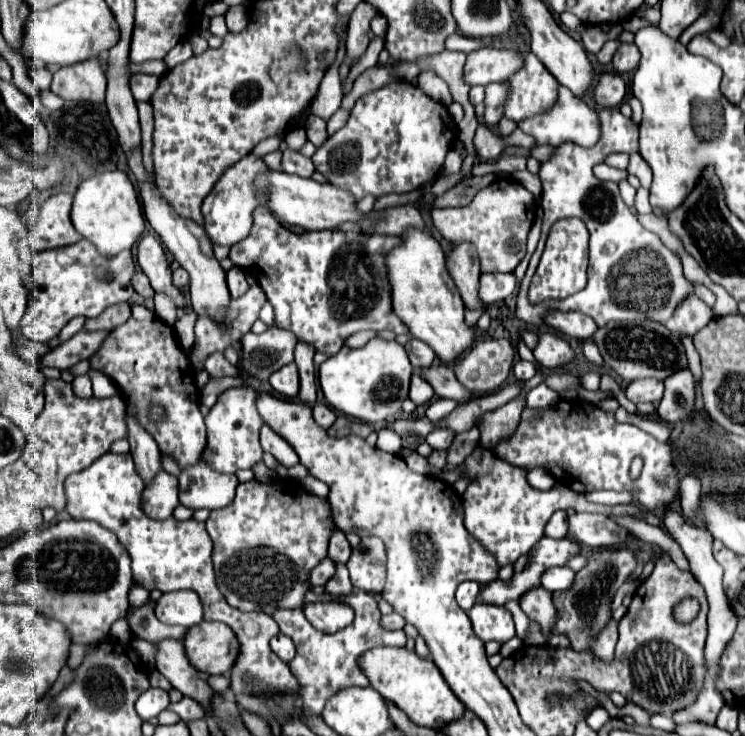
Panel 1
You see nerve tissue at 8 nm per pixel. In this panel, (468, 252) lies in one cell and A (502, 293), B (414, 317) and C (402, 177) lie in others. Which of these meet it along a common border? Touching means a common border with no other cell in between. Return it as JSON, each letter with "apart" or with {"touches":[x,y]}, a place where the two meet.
{"A":{"touches":[478,292]},"B":{"touches":[454,283]},"C":"apart"}

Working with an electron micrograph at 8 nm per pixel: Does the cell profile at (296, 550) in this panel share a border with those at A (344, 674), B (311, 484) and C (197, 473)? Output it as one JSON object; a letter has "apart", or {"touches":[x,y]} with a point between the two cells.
{"A":{"touches":[286,608]},"B":{"touches":[310,493]},"C":{"touches":[231,502]}}

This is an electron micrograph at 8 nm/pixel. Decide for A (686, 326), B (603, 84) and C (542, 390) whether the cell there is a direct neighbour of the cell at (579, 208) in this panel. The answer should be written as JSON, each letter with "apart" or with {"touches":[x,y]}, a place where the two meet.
{"A":{"touches":[677,306]},"B":{"touches":[609,107]},"C":"apart"}

